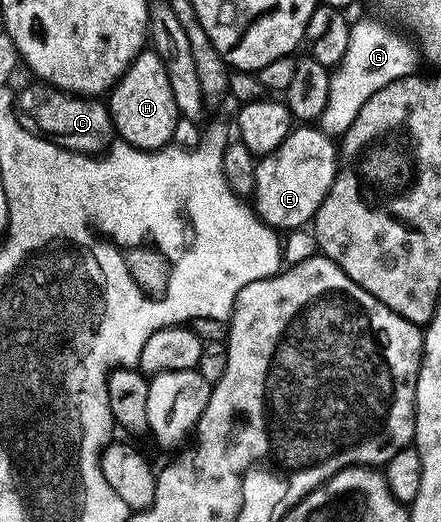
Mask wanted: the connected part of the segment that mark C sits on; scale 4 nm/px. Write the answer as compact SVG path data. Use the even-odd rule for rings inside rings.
M34 81L31 87L26 87L22 92L20 90L17 92L16 110L20 125L24 125L24 129L28 129L28 133L36 133L64 149L75 151L81 155L101 156L116 139L110 108L98 97L71 95L68 91L61 91L58 87L51 87L49 83Z

